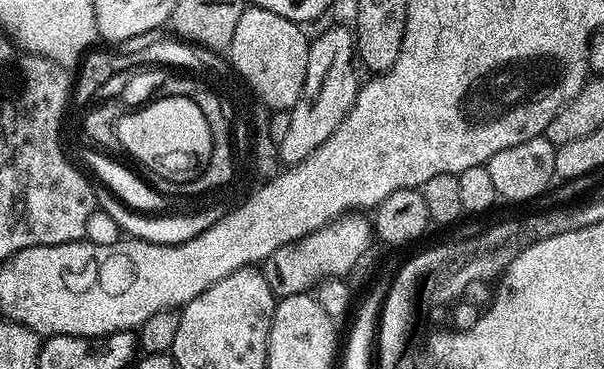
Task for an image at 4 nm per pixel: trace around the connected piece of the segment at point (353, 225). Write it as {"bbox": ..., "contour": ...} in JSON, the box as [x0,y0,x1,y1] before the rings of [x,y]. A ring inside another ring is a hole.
{"bbox":[268,212,375,296],"contour":[[[348,212],[325,224],[319,230],[280,246],[271,256],[276,275],[268,276],[276,296],[304,294],[315,282],[323,278],[345,277],[368,251],[375,232],[372,220],[360,212]]]}

